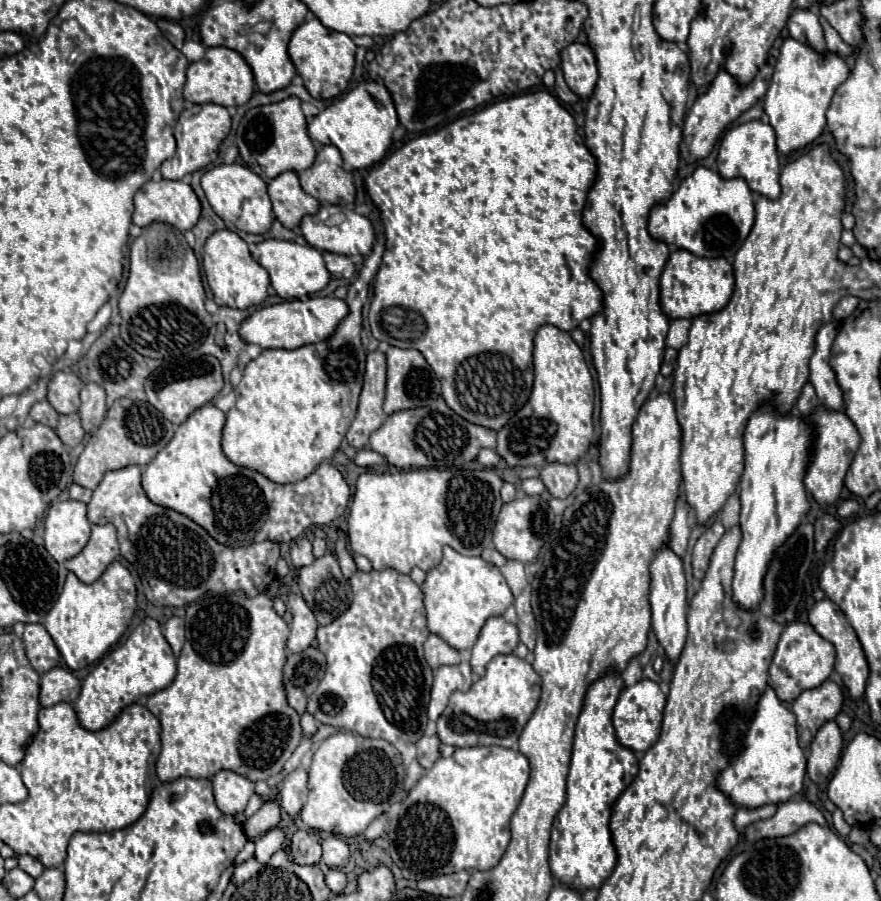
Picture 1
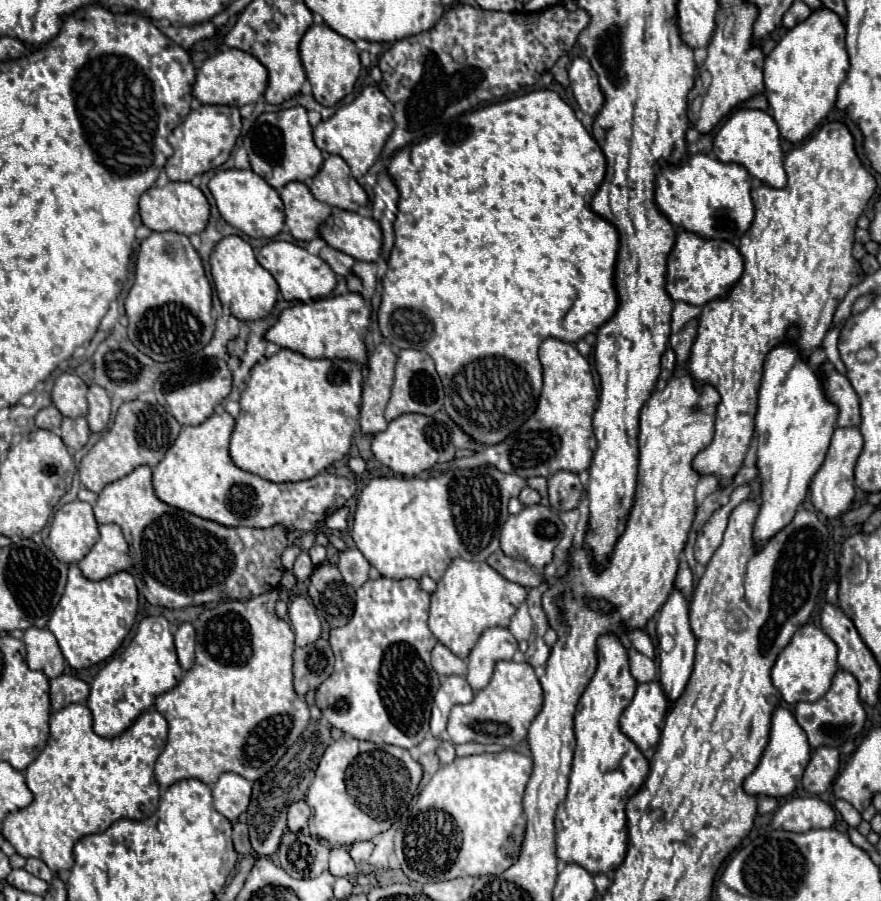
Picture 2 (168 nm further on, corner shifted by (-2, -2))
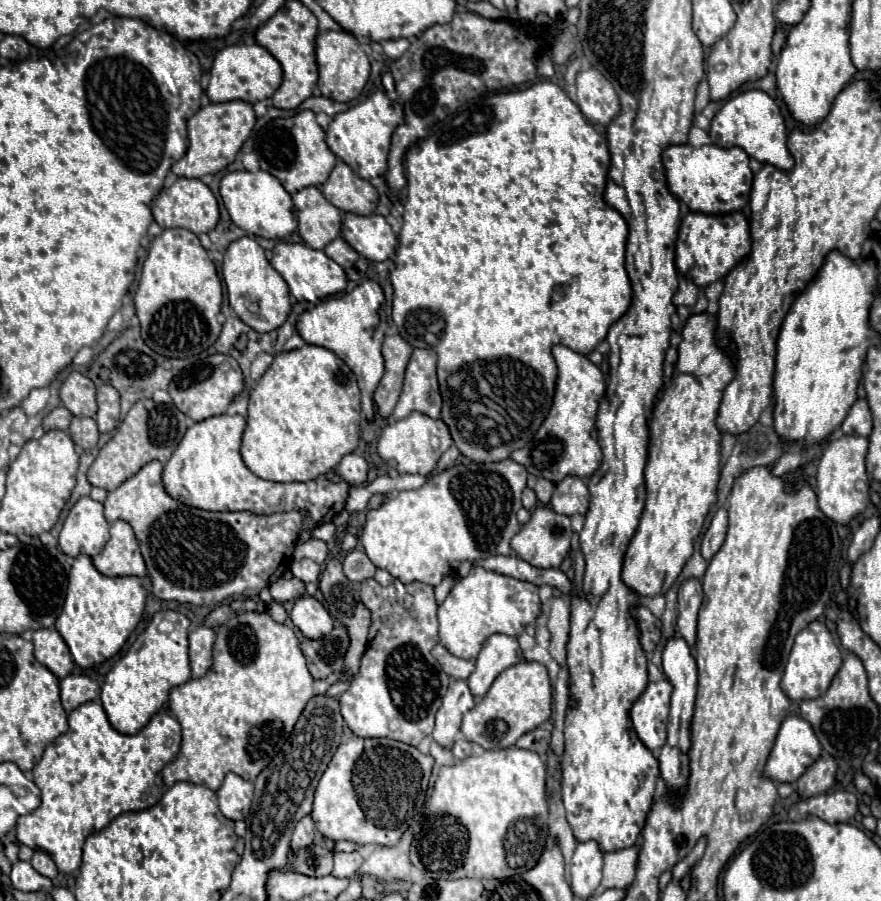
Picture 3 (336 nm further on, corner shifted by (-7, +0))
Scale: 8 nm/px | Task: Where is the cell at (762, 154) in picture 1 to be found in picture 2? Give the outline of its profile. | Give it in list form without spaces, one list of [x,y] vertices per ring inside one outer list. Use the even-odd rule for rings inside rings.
[[[741,108],[735,114],[731,114],[713,138],[713,152],[721,162],[737,162],[737,164],[745,166],[751,176],[759,178],[767,186],[783,188],[787,184],[779,128],[777,128],[775,120],[763,110]]]

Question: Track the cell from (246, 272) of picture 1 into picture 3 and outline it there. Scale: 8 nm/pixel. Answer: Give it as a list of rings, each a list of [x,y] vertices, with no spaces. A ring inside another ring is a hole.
[[[242,236],[226,248],[224,262],[222,262],[222,276],[226,282],[230,306],[234,308],[236,316],[244,320],[244,324],[248,324],[250,328],[256,328],[258,332],[270,332],[272,328],[278,328],[288,318],[290,312],[288,284],[270,266],[262,246],[256,240]]]

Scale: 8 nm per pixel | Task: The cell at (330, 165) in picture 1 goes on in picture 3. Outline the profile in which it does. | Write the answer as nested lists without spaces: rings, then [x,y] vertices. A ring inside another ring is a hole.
[[[342,160],[336,162],[330,178],[326,184],[322,184],[322,192],[328,202],[344,212],[368,216],[376,210],[378,204],[376,188],[368,180],[356,176]]]

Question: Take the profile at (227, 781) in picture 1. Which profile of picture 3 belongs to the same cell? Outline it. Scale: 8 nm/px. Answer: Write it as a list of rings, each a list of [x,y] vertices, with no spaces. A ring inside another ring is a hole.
[[[230,772],[226,774],[222,786],[216,790],[216,796],[220,800],[220,812],[226,818],[242,820],[246,818],[252,804],[252,782]]]

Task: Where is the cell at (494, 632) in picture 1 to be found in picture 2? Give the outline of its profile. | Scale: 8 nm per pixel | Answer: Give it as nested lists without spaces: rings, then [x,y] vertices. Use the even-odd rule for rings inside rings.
[[[507,628],[485,630],[467,658],[469,666],[467,682],[471,690],[475,692],[483,690],[493,676],[495,664],[501,660],[511,660],[515,650],[517,650],[517,640]]]

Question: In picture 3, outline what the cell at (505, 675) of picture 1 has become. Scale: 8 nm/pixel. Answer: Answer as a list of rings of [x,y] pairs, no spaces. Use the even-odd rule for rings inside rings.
[[[518,662],[506,668],[490,686],[486,696],[462,718],[462,734],[466,740],[480,744],[484,750],[512,746],[522,734],[544,724],[552,714],[552,688],[548,672],[538,662]]]

